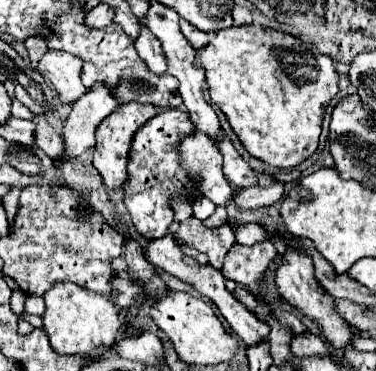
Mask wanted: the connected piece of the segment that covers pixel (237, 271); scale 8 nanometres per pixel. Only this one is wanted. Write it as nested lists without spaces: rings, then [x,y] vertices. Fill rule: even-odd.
[[[262,241],[252,247],[234,245],[224,259],[222,273],[226,279],[234,279],[238,283],[248,285],[248,289],[258,297],[258,279],[262,277],[268,263],[276,257],[276,253],[278,251],[270,241]]]

